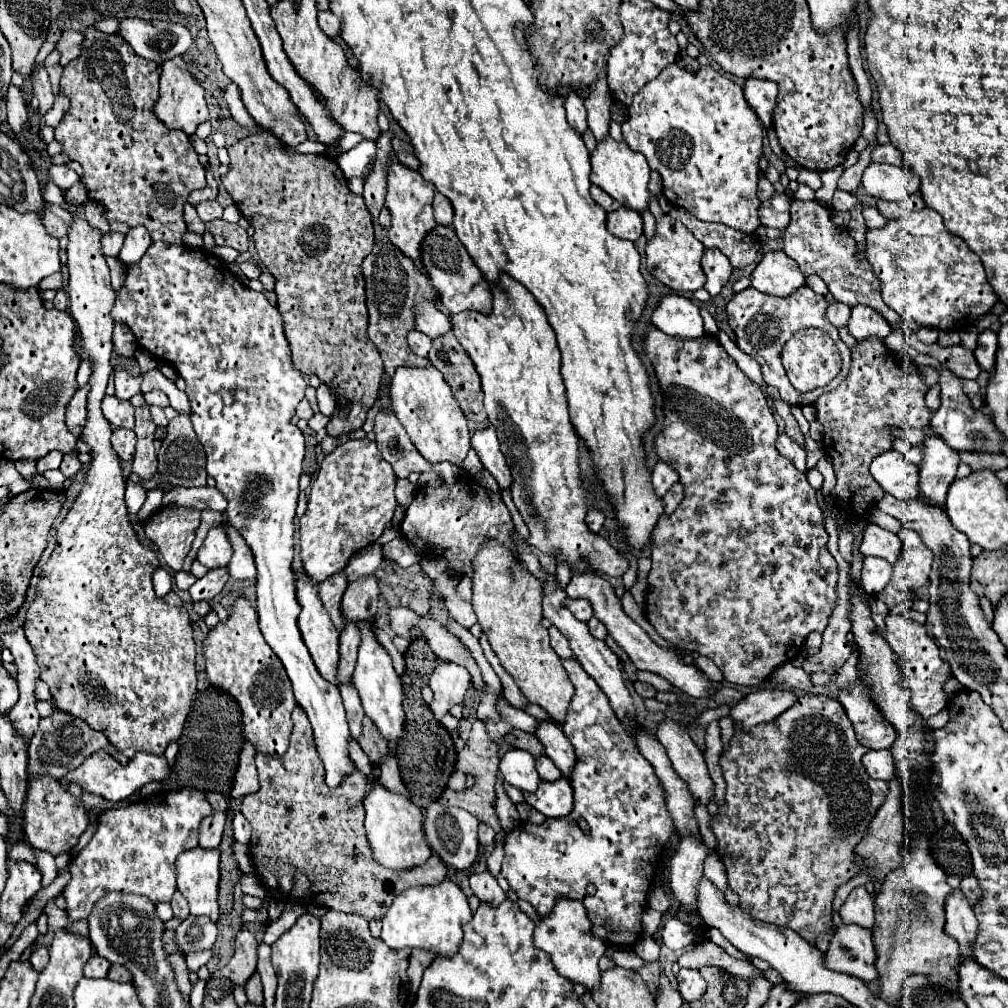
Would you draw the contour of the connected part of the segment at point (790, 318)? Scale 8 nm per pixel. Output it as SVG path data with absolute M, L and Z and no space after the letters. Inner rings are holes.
M749 287L749 289L737 293L727 303L727 321L729 321L729 327L735 331L737 347L761 365L761 373L763 373L765 383L777 387L781 399L789 405L811 405L821 393L837 389L839 381L843 381L847 371L849 371L849 365L851 365L849 347L839 339L837 329L827 321L825 309L827 309L827 299L817 295L809 287L799 287L791 297L773 297L773 295L765 295L757 289L753 289L753 287ZM807 327L823 329L823 331L829 333L829 337L833 337L833 341L835 341L835 345L841 353L841 371L839 371L839 377L835 377L835 381L827 383L823 389L813 389L813 391L801 393L789 383L787 375L785 375L785 369L781 365L781 349L793 337L793 333L797 333L801 329L807 329Z

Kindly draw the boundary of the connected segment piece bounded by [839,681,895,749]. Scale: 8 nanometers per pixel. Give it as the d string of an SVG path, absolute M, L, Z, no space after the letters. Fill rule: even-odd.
M855 681L849 691L839 691L839 701L853 723L857 741L867 749L889 749L895 741L895 729L883 721L883 715L869 697L869 689Z

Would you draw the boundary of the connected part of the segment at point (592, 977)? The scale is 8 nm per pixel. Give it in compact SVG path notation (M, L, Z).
M567 897L559 899L555 903L555 909L551 909L551 913L547 917L539 919L539 923L535 925L533 945L535 945L535 949L541 949L541 951L545 951L551 957L555 969L563 977L571 979L573 983L585 985L589 991L595 985L599 985L601 977L599 977L597 963L605 955L607 943L603 939L597 939L591 933L591 923L587 919L585 907L579 901L569 901Z

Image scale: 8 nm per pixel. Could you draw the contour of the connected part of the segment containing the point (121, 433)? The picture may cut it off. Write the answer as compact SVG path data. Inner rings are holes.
M117 429L111 435L111 445L115 449L115 453L121 457L121 461L131 461L135 455L135 433L129 429Z

